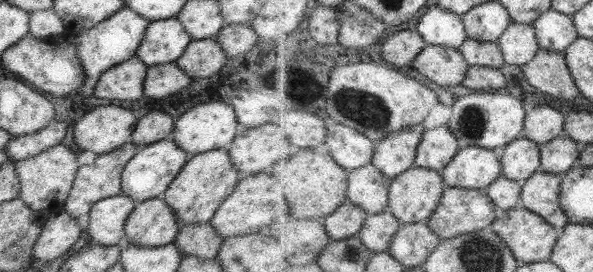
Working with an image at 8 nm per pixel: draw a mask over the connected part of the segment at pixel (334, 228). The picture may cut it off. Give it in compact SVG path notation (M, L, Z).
M351 200L345 203L329 216L323 218L326 231L333 240L344 240L356 237L366 224L368 213Z

